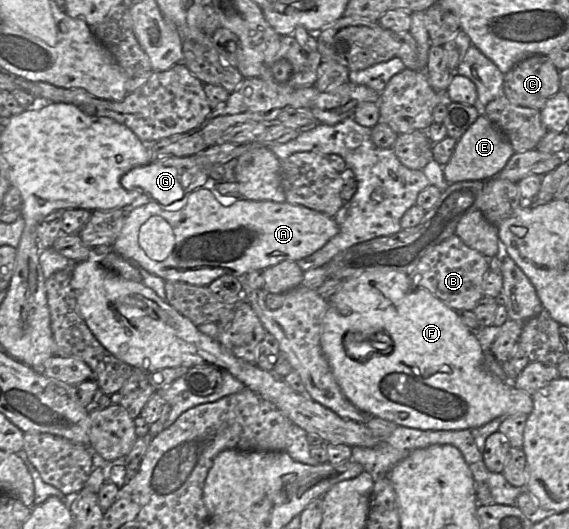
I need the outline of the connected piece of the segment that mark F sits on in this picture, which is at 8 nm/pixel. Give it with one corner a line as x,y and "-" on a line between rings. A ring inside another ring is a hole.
396,271
389,272
367,272
358,277
343,281
342,286
329,300
327,311
322,322
320,344
323,354
328,361
334,378
336,379
345,397
358,409
369,413
372,417
379,417
394,422
397,425
420,429
420,430
462,430
480,427
497,417
507,417
516,413
530,414
533,409
533,400
530,394
513,387
512,382
503,382
498,377
486,370
484,366
483,350
472,333
460,320
458,313
445,305
436,296
424,288
413,285
409,277
-
378,332
385,332
386,339
376,337
-
349,334
357,341
371,341
372,347
378,350
392,347
389,354
375,353
366,361
357,361
347,355
345,347
345,336

